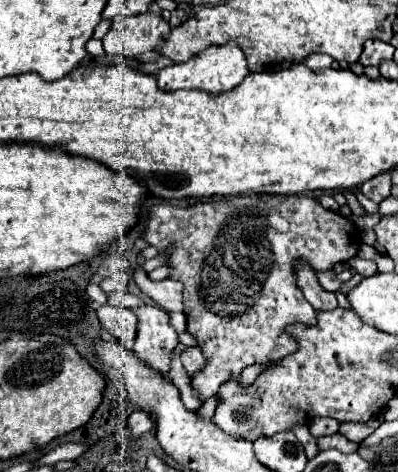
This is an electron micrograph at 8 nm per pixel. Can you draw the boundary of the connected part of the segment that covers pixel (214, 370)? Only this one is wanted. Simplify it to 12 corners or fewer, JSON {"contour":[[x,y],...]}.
{"contour":[[305,195],[155,205],[201,401],[317,325],[295,265],[359,253]]}

